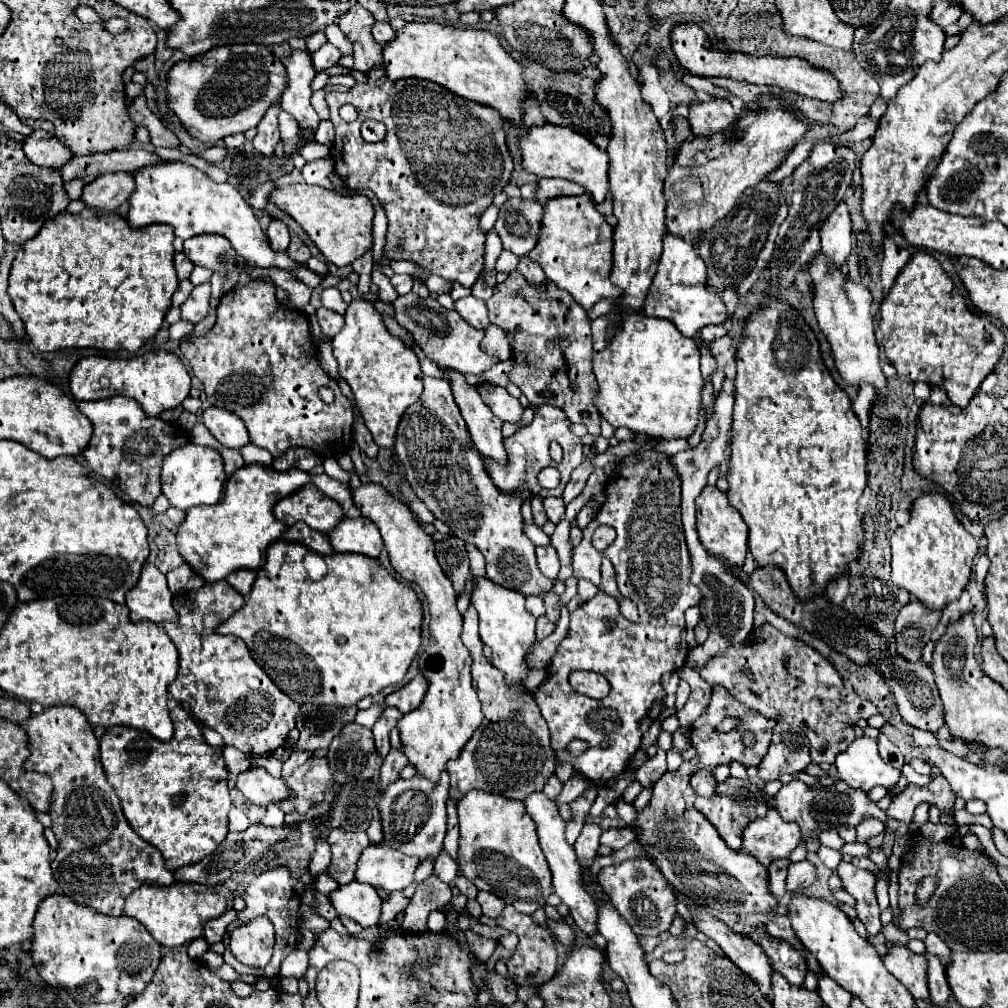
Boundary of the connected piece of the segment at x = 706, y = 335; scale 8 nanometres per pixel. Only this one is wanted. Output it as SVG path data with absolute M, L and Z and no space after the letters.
M719 324L719 326L705 326L705 328L701 330L701 336L703 336L703 340L707 340L707 342L719 340L719 338L723 338L725 334L727 334L727 330L725 330L723 324Z

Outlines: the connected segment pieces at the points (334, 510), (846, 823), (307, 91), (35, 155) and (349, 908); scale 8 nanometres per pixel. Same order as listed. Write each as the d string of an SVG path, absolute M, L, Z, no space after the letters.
M305 486L295 494L279 500L273 508L273 514L287 526L295 522L307 522L307 526L325 534L345 518L341 506L315 486Z
M791 780L789 784L785 784L779 794L775 798L767 798L767 794L763 792L765 800L775 806L781 814L781 818L785 822L795 822L801 828L801 836L803 840L811 838L813 832L823 834L825 830L833 828L849 828L849 826L859 826L865 818L869 816L877 816L881 814L879 806L869 798L869 792L865 790L857 790L857 788L847 788L847 790L837 790L835 786L819 786L819 788L811 788L801 780Z
M297 52L283 60L287 68L287 90L281 96L281 108L289 112L297 122L301 132L313 132L319 124L319 116L311 106L311 80L315 76L315 68L307 52Z
M35 130L29 138L25 138L23 150L33 164L51 170L63 168L73 158L71 150L63 146L51 132L45 130Z
M353 880L347 886L339 886L329 898L339 916L349 916L363 928L377 926L381 920L383 900L371 884Z

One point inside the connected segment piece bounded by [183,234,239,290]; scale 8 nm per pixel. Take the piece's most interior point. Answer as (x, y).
(214, 252)

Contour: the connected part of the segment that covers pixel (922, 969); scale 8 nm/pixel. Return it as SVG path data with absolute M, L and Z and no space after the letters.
M897 944L883 958L883 964L911 992L913 998L931 998L927 986L927 958L923 958L921 954L913 954L907 946Z

